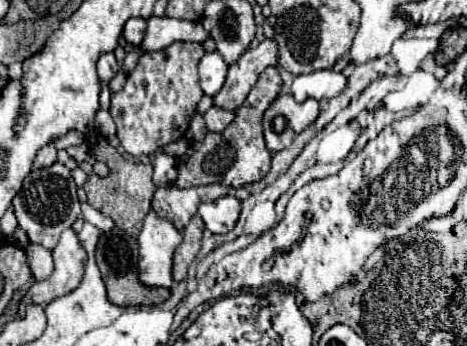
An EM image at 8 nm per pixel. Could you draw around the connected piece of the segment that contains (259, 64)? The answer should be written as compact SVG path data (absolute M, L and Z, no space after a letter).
M264 38L256 48L248 48L238 62L230 64L222 90L214 96L214 106L224 110L236 110L248 96L250 88L258 80L260 72L278 62L278 42Z

